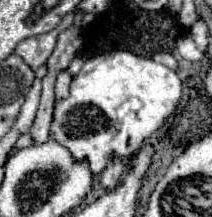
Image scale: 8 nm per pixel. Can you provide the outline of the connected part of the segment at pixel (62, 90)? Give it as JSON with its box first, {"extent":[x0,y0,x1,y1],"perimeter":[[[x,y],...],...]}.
{"extent":[56,70,72,100],"perimeter":[[[62,70],[58,74],[58,80],[56,80],[56,100],[62,100],[68,96],[68,86],[70,86],[70,80],[72,80],[72,74],[68,70]]]}

